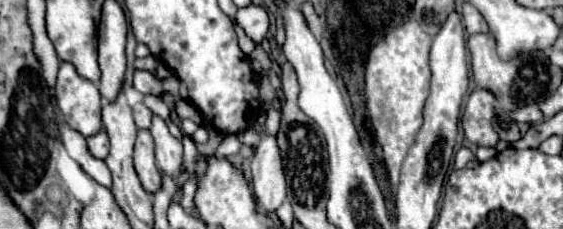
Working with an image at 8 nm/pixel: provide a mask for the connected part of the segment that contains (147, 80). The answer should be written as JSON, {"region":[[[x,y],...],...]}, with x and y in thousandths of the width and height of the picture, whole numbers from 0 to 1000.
{"region":[[[240,310],[236,371],[240,371],[240,389],[247,389],[250,406],[265,406],[265,415],[286,415],[286,406],[290,406],[286,345],[275,336],[275,328],[265,319],[265,310]]]}

